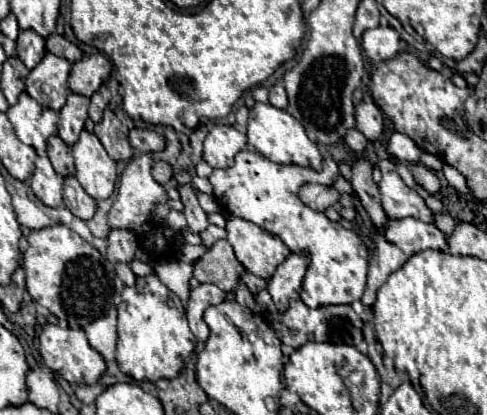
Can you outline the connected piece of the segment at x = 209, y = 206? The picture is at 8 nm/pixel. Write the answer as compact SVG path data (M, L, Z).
M195 188L194 190L195 193L197 194L200 206L207 214L218 212L222 214L225 218L227 217L226 212L223 211L223 209L221 208L221 206L219 205L219 203L217 202L217 200L212 194L208 195L208 194L200 193Z

